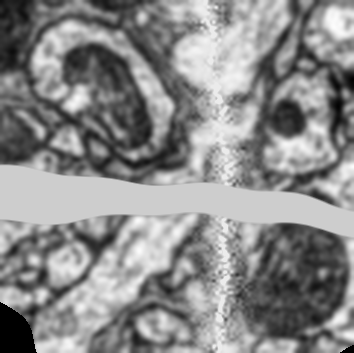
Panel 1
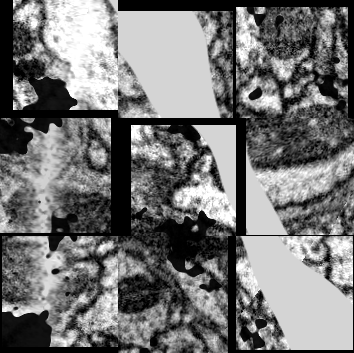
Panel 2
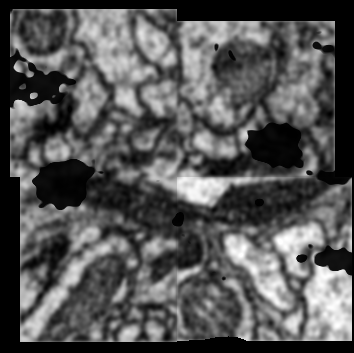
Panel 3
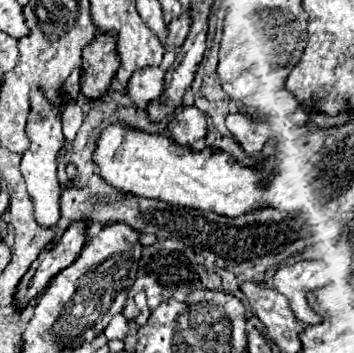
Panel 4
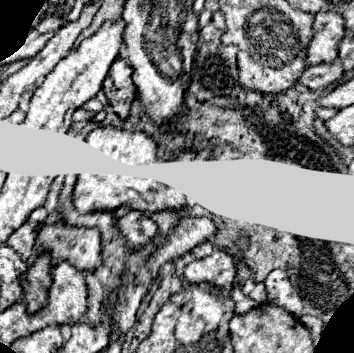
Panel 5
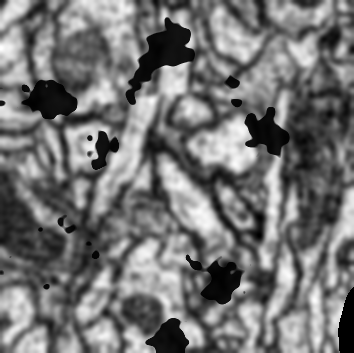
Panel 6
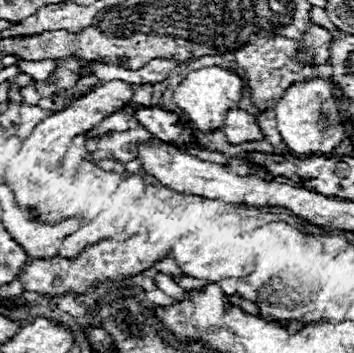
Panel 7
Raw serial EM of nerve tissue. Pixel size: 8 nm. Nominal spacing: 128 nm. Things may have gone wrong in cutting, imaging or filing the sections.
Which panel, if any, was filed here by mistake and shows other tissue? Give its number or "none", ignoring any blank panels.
none

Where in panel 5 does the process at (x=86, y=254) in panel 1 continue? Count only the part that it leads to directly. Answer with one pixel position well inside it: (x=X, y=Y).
(x=40, y=347)

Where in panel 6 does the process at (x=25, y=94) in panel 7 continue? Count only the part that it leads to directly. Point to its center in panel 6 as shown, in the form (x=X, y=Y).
(x=231, y=328)

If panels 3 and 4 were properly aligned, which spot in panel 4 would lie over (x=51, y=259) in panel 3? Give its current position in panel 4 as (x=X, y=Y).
(x=46, y=266)

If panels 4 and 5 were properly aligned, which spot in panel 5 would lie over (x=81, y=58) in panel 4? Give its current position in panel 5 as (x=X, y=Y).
(x=22, y=258)

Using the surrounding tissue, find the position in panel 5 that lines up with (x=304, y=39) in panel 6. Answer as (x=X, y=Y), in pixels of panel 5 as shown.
(x=5, y=258)

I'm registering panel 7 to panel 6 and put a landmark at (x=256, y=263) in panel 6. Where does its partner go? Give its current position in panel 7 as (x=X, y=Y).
(x=85, y=80)

